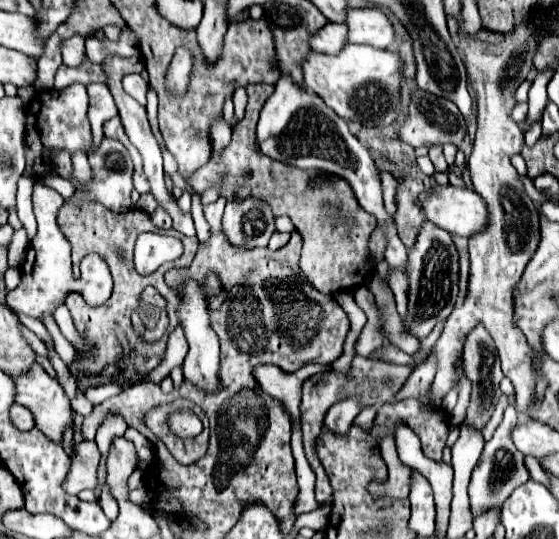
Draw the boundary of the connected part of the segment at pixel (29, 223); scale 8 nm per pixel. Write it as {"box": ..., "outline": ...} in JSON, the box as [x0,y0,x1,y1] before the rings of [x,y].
{"box":[17,176,35,240],"outline":[[[29,176],[19,180],[19,190],[17,190],[17,214],[19,220],[27,232],[27,238],[31,240],[35,236],[35,216],[31,210],[31,192],[33,192],[33,180]]]}

